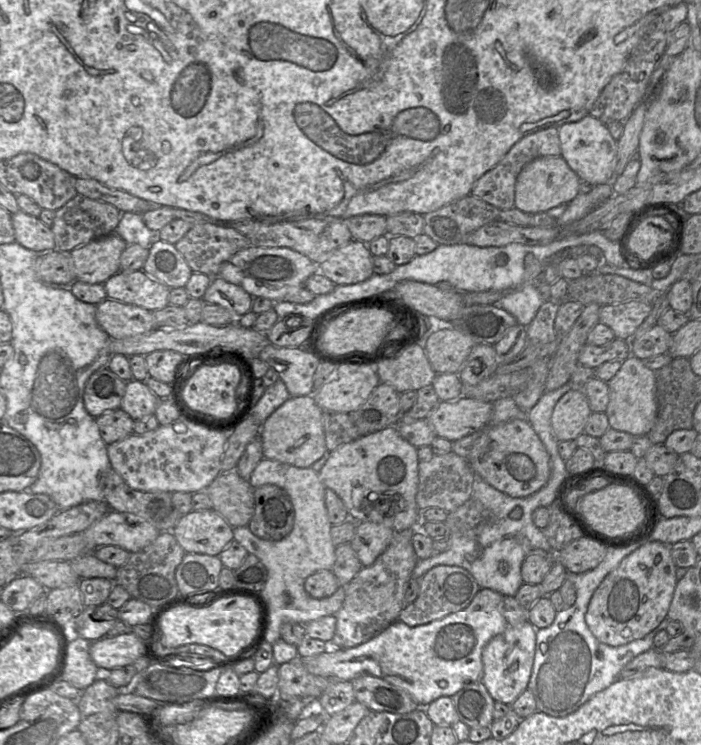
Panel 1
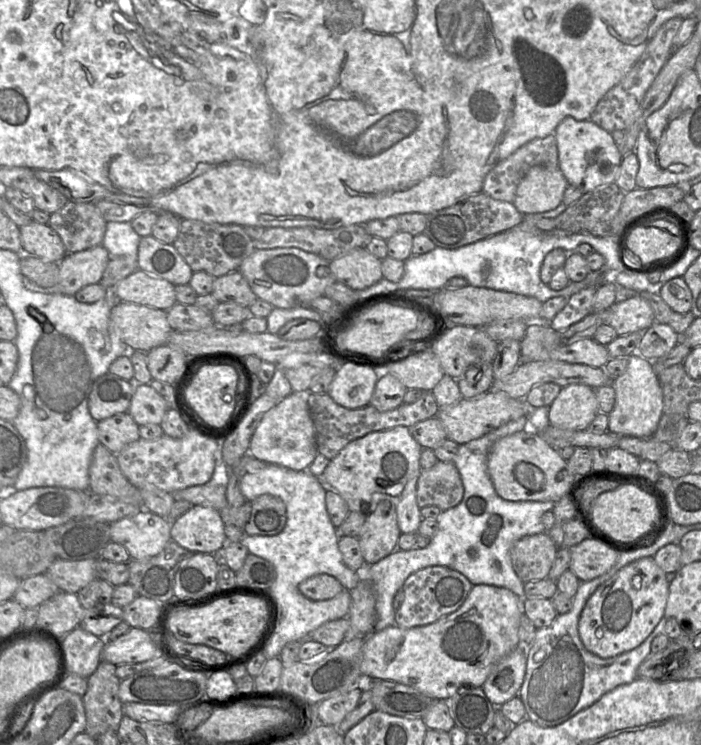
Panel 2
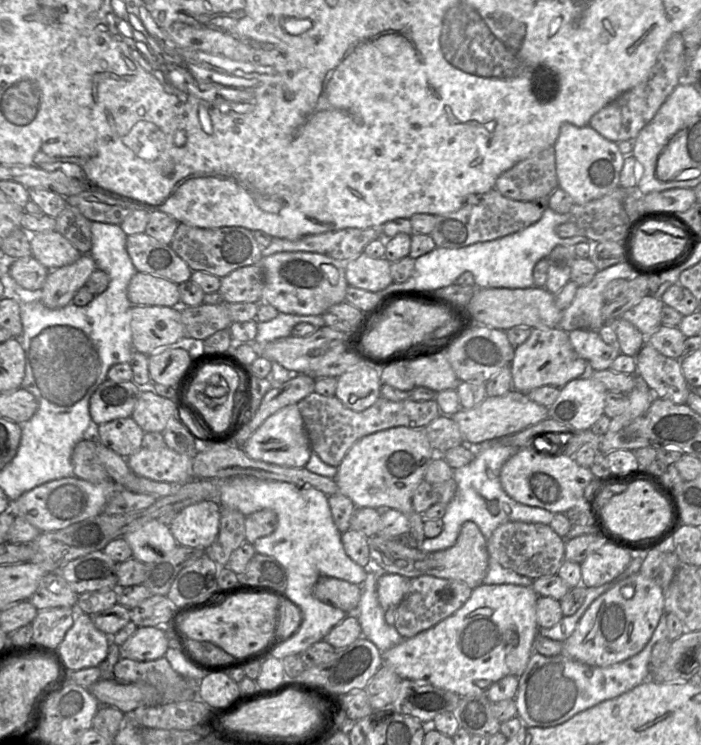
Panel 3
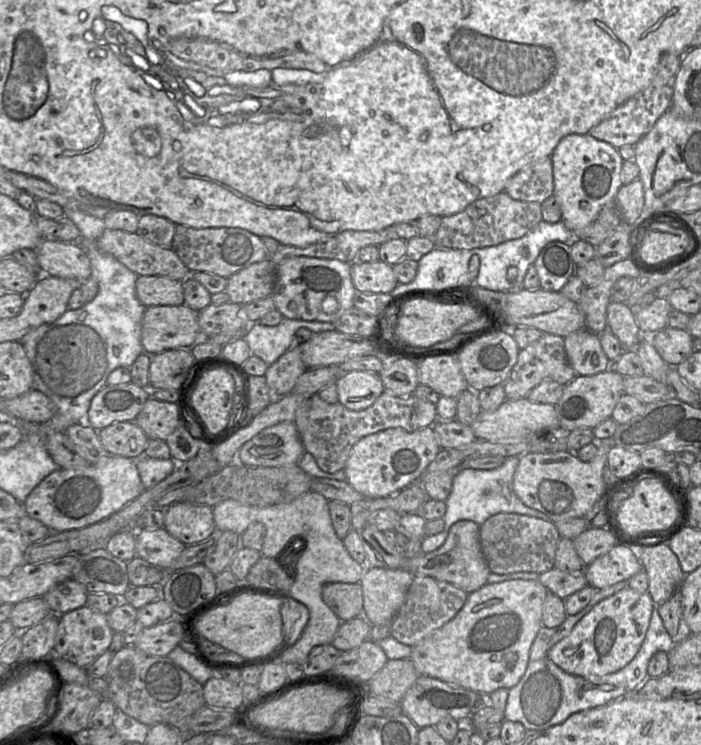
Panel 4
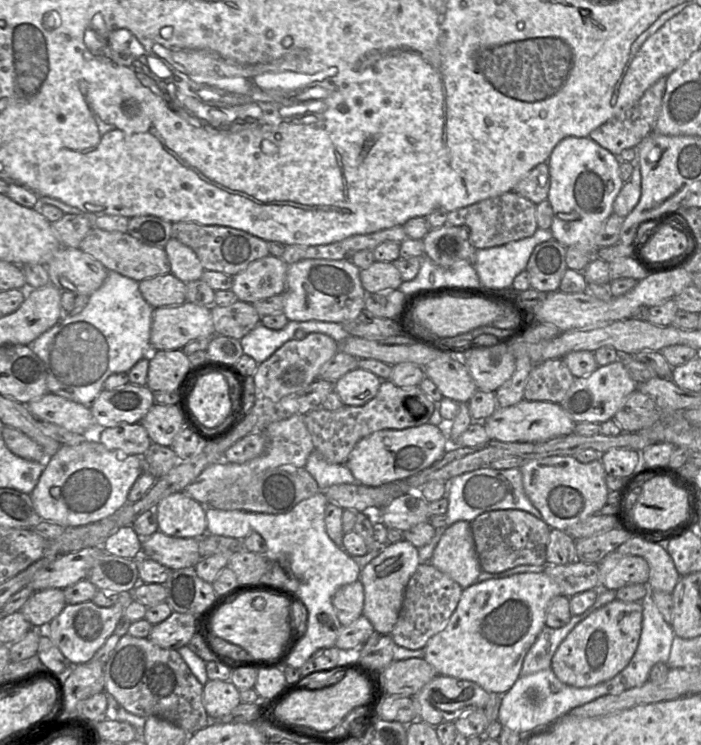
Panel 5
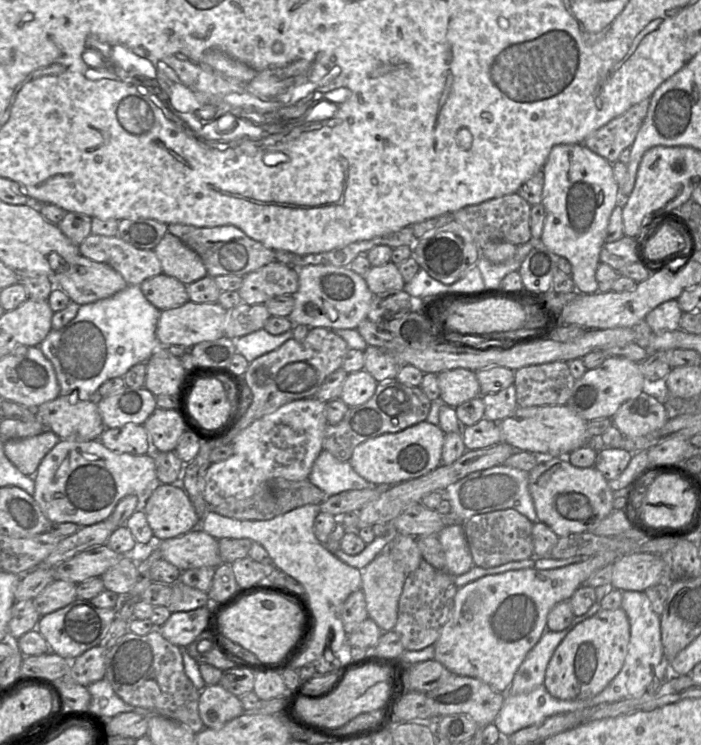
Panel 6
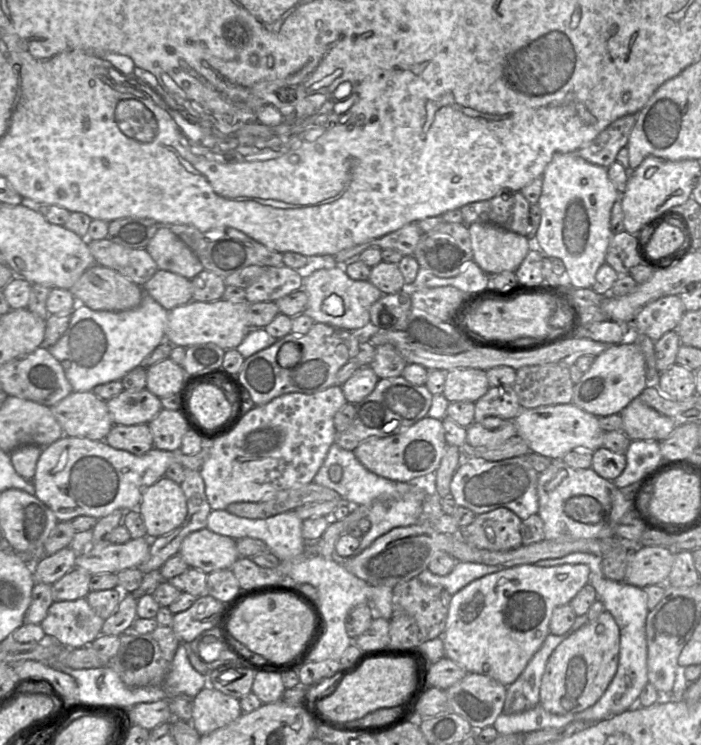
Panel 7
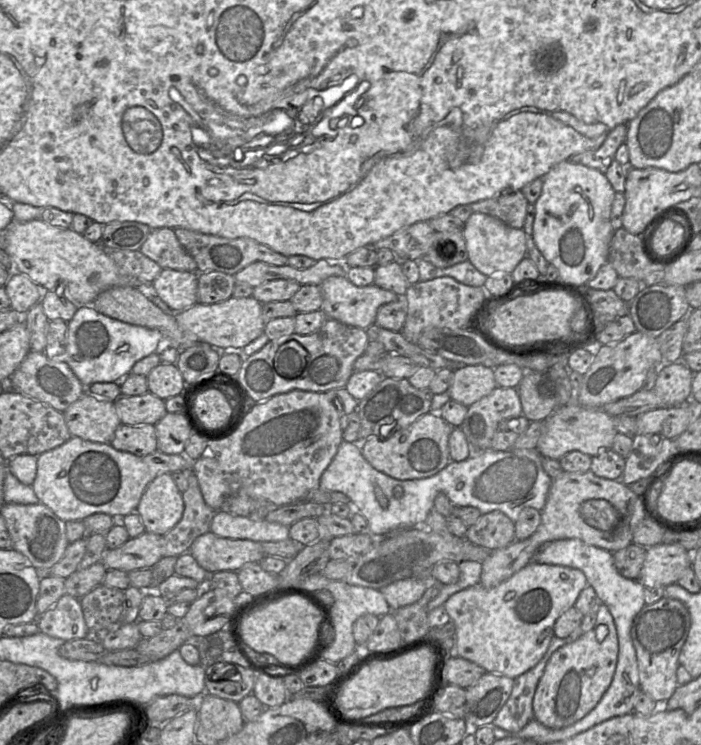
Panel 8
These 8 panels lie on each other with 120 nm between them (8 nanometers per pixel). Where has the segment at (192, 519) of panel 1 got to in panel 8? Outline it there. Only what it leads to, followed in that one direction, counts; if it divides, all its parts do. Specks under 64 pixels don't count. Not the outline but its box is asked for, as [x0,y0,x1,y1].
[135,474,184,536]

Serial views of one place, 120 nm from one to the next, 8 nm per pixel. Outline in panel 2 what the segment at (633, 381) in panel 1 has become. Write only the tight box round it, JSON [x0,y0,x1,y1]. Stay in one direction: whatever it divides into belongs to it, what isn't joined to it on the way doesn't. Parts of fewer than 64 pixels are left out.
[608,353,663,439]

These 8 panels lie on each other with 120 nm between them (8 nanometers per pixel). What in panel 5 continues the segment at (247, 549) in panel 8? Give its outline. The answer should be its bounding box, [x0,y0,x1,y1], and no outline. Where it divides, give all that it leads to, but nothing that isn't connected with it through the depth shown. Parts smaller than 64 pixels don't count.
[142,531,200,570]

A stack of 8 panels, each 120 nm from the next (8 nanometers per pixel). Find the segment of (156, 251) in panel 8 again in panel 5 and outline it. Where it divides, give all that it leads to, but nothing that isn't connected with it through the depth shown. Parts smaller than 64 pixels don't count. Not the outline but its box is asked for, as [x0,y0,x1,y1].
[164,237,204,283]

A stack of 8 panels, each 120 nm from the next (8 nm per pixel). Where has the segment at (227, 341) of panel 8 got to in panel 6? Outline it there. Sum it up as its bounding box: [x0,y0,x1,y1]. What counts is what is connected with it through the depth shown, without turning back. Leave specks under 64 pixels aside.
[156,302,227,348]

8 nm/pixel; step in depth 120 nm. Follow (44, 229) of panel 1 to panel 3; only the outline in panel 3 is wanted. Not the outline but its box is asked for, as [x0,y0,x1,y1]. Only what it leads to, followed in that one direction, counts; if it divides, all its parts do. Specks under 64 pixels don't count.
[30,230,82,270]

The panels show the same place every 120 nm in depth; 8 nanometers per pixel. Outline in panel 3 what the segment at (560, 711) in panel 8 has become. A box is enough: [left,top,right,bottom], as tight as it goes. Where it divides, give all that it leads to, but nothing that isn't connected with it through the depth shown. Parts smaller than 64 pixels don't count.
[533,573,664,667]

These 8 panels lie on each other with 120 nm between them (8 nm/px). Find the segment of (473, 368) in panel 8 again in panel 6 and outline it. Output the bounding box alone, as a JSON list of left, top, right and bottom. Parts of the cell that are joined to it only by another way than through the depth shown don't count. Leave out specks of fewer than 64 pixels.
[437,368,480,408]

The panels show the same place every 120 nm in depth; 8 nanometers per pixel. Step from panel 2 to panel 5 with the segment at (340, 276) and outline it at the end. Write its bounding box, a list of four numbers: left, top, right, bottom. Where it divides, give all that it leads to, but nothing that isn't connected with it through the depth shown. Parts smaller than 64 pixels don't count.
[360,261,401,293]

